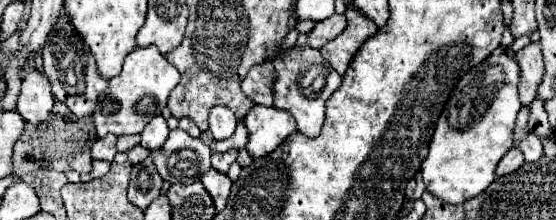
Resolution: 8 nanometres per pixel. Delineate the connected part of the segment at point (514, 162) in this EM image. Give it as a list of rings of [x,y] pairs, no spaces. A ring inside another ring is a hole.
[[[510,148],[510,150],[506,152],[506,156],[498,162],[496,176],[512,174],[512,172],[514,172],[514,170],[518,170],[522,164],[524,164],[524,156],[520,154],[520,150],[518,150],[518,148]]]

